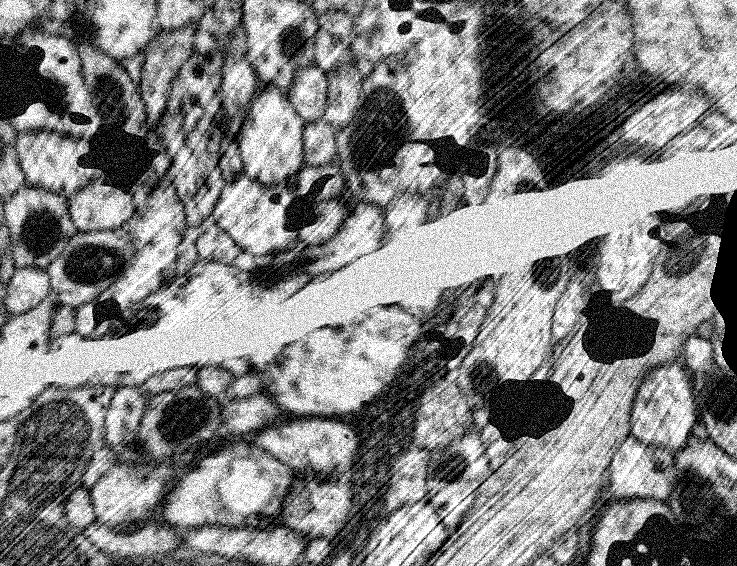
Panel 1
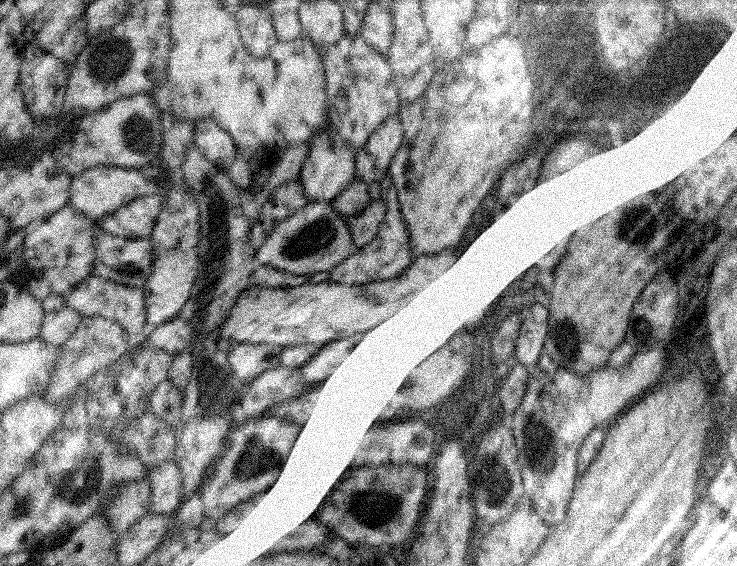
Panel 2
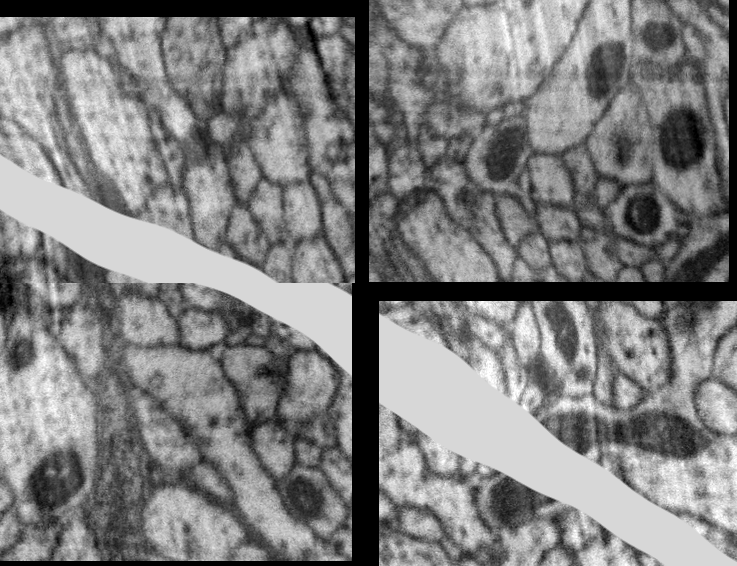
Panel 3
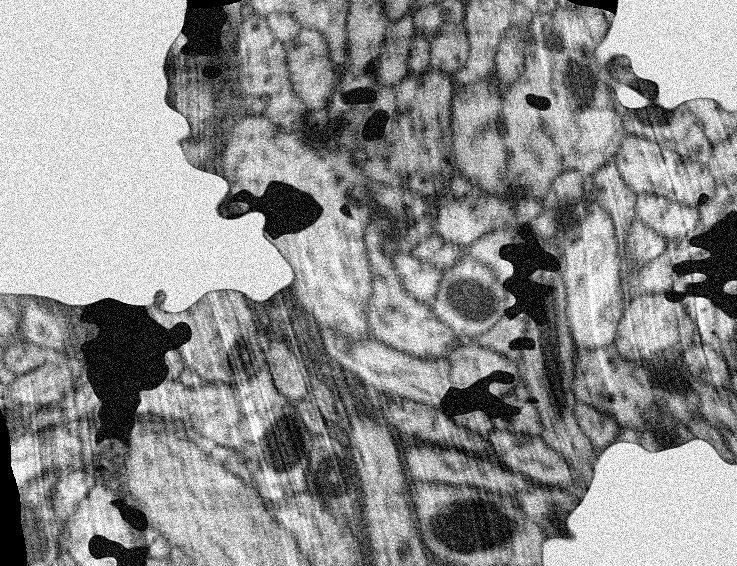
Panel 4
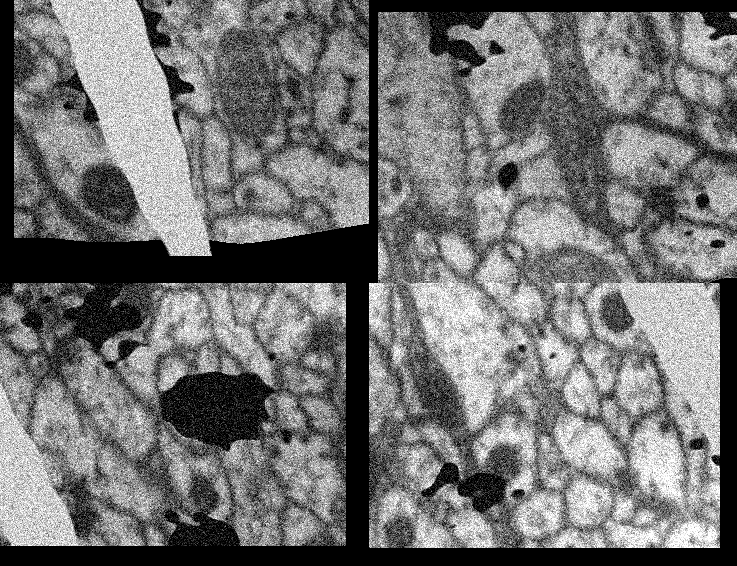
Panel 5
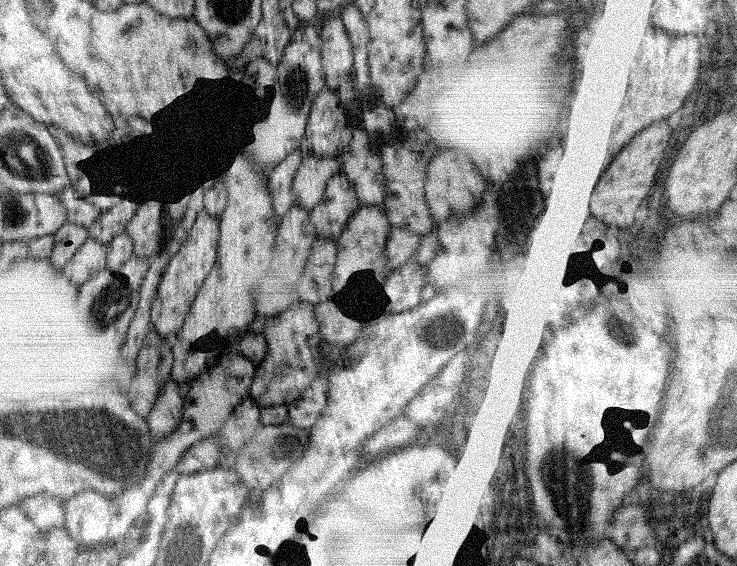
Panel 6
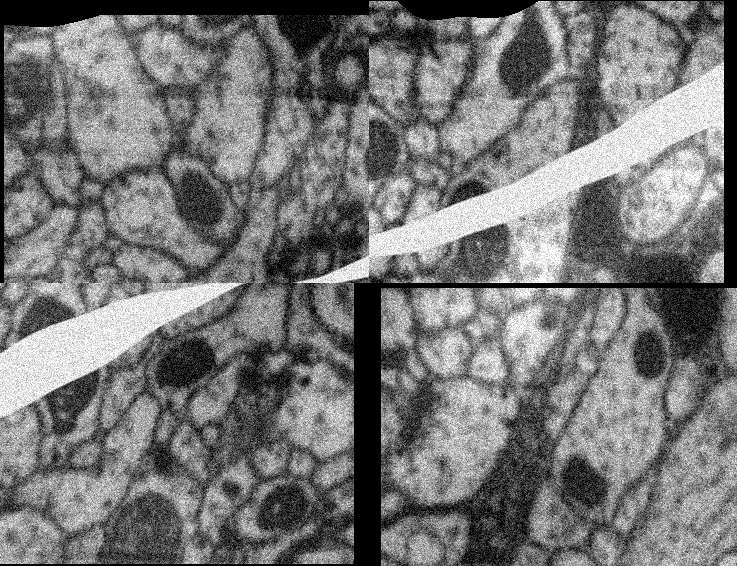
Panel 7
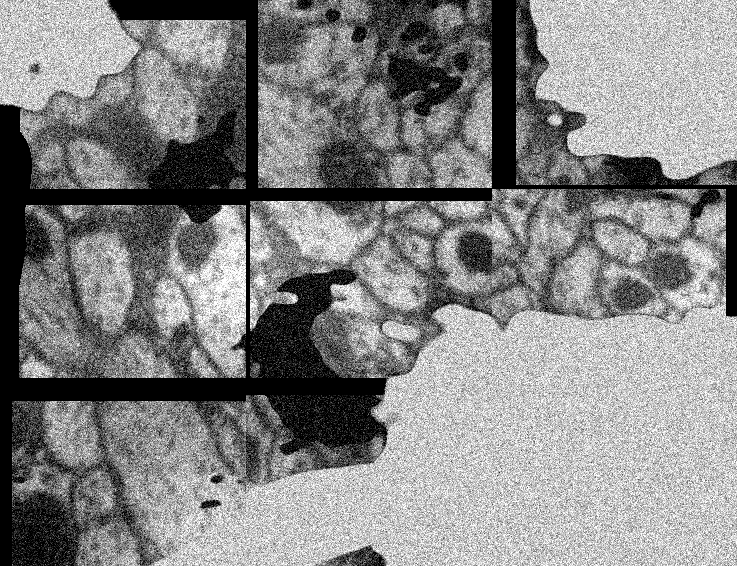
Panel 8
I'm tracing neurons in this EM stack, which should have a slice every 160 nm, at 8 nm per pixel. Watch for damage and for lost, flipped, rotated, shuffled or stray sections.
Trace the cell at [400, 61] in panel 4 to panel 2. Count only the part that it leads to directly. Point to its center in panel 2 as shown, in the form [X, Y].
[376, 31]

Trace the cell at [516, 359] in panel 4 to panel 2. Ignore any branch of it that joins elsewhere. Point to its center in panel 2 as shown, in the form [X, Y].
[264, 276]

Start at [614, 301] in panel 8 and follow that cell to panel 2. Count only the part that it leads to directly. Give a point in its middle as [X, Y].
[124, 261]

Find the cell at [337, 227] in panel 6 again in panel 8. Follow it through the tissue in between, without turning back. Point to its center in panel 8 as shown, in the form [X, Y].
[429, 122]

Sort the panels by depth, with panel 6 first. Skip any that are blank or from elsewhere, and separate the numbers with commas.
6, 3, 5, 7, 1, 8, 2, 4

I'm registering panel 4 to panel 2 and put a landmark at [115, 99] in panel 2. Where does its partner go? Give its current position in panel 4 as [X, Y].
[647, 144]

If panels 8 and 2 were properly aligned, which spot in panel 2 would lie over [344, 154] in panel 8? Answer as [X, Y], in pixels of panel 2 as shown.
[440, 133]

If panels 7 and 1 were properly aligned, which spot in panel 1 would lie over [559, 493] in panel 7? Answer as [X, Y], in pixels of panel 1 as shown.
[460, 417]

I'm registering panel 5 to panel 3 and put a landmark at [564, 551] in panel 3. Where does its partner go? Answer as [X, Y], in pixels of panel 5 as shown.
[308, 55]

